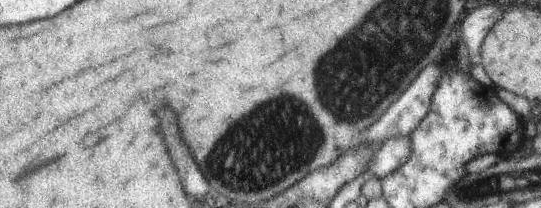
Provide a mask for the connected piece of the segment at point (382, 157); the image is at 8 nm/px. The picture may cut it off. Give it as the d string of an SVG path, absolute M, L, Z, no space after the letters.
M408 135L386 139L372 155L372 159L368 163L368 170L377 179L380 179L390 171L403 165L409 159L409 156L410 137Z

